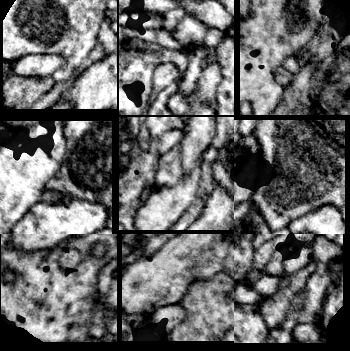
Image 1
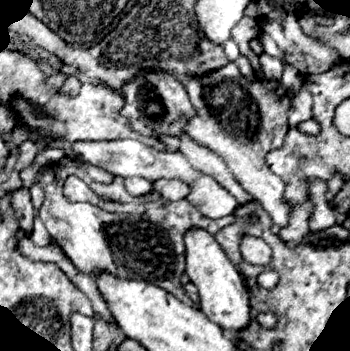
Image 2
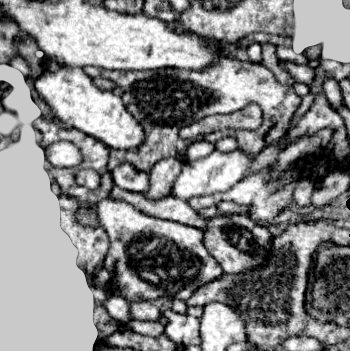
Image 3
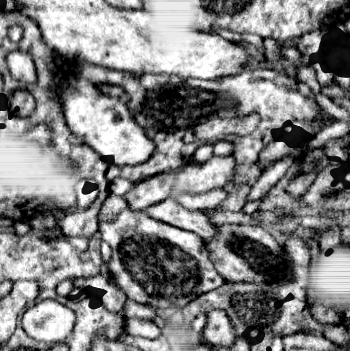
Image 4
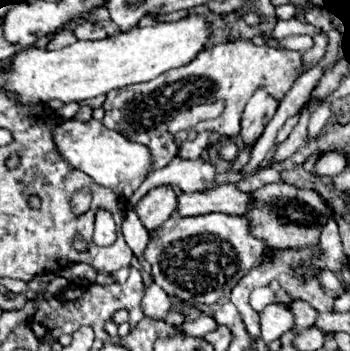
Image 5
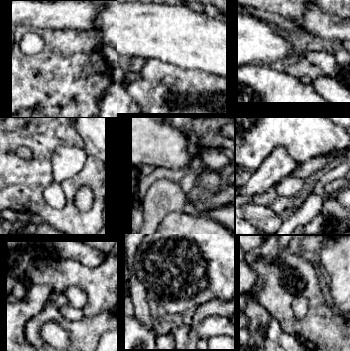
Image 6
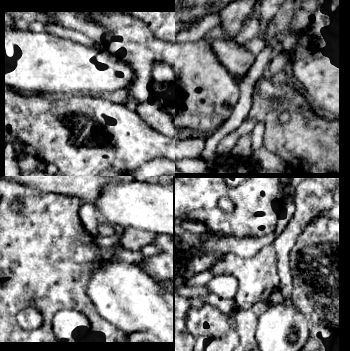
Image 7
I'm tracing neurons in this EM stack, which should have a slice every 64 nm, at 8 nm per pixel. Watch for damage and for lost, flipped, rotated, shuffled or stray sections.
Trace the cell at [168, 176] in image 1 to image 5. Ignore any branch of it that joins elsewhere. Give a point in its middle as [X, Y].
[157, 207]

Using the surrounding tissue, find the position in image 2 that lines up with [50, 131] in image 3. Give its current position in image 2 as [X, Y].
[253, 276]

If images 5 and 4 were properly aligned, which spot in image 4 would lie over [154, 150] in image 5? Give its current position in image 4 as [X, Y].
[167, 150]

